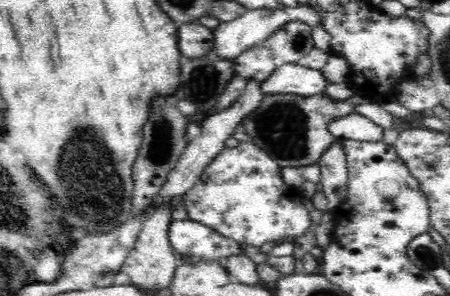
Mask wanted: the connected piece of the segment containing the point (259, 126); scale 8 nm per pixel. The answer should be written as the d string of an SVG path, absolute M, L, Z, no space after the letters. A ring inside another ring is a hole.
M357 90L346 100L334 100L326 93L313 96L288 93L266 95L264 93L260 107L254 113L248 113L248 117L241 119L240 124L244 127L244 133L249 141L267 151L281 168L300 169L304 165L317 164L322 153L338 141L338 138L328 131L330 123L354 112L354 106L365 100L367 98L357 93Z

